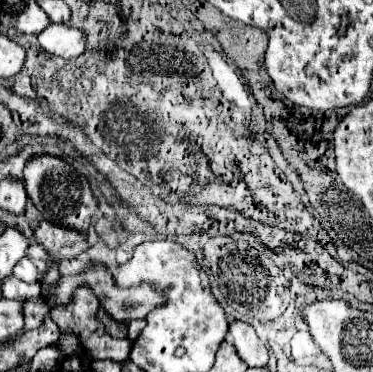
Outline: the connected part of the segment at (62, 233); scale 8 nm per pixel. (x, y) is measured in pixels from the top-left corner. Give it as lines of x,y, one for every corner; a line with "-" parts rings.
46,220
38,222
34,238
48,252
48,276
42,282
42,298
52,308
52,282
56,282
58,278
58,262
78,256
90,244
84,238
84,234
78,234
76,230
68,230
62,226
54,226

